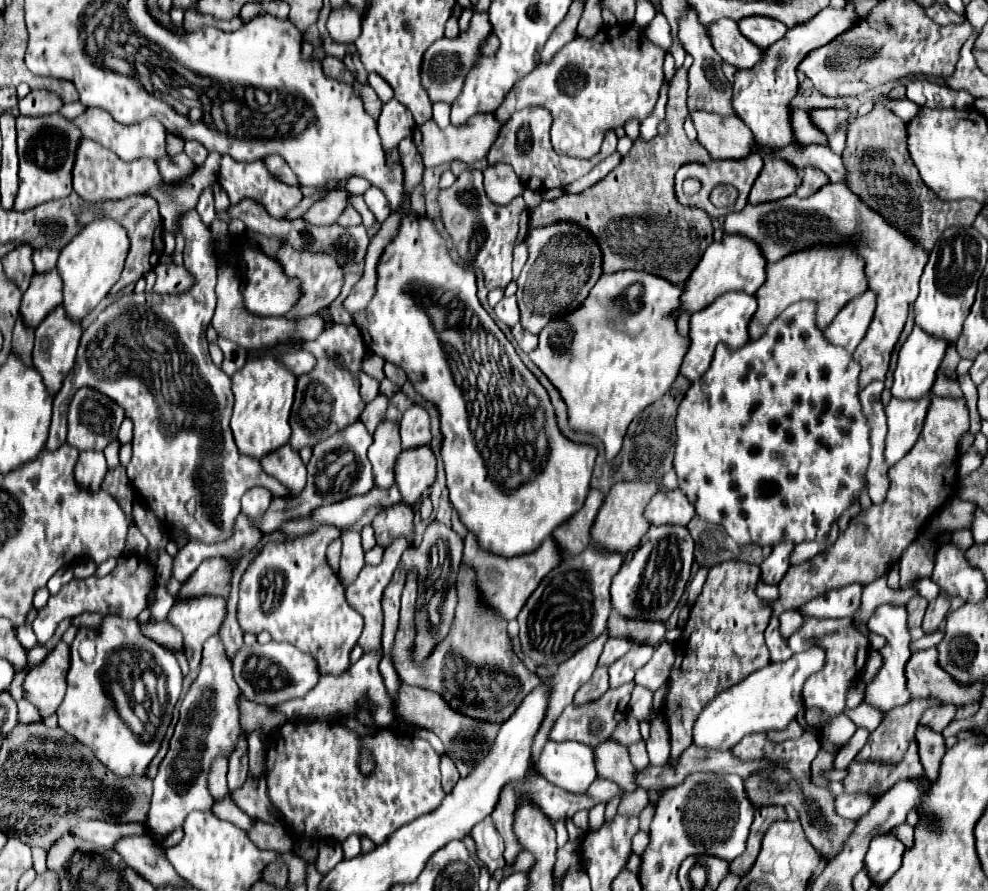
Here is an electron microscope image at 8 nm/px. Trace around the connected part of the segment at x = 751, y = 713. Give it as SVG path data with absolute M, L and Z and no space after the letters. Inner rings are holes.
M811 646L801 654L793 654L787 662L769 664L759 672L747 676L743 682L727 688L715 700L707 704L693 728L693 744L703 748L731 750L743 736L751 732L771 732L783 730L797 712L803 708L801 688L809 674L819 672L825 664L825 652L819 646Z

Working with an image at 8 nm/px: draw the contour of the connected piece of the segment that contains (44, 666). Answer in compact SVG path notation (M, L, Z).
M59 642L57 648L25 676L23 698L39 710L41 718L55 714L59 704L63 702L67 670L69 646L65 642Z

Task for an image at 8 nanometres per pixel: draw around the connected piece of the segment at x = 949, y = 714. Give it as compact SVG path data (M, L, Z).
M943 704L943 706L933 706L925 712L925 716L919 720L919 726L929 726L933 732L941 732L955 716L955 706L953 704Z

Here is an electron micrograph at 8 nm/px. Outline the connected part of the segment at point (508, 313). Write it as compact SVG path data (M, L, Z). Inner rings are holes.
M505 296L493 310L495 310L497 318L499 318L501 322L505 322L509 328L515 326L515 324L519 322L519 308L517 308L517 300L515 300L515 296L511 296L511 298Z

